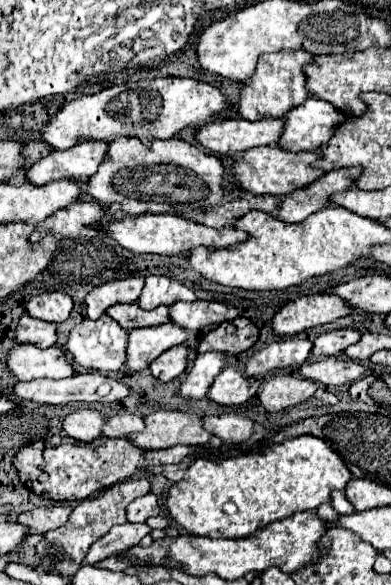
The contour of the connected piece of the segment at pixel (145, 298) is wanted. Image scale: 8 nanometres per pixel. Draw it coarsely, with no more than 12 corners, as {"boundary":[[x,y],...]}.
{"boundary":[[148,276],[138,306],[152,310],[196,296],[182,282]]}

